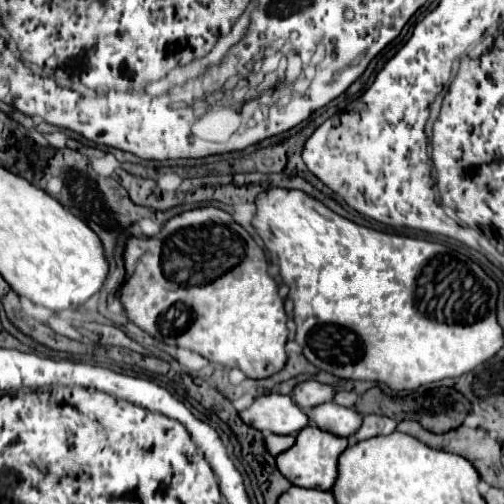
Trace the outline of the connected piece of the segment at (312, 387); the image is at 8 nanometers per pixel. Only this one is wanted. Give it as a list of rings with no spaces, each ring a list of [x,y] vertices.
[[[301,381],[293,387],[293,401],[305,411],[313,405],[321,405],[333,401],[333,387],[323,385],[319,381]]]

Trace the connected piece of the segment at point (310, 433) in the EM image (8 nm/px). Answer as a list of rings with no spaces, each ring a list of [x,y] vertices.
[[[307,425],[297,433],[293,447],[275,457],[277,469],[281,471],[281,475],[285,475],[291,481],[291,485],[329,491],[337,477],[337,459],[345,447],[347,447],[347,439],[333,437],[333,433],[325,433],[315,425]]]

